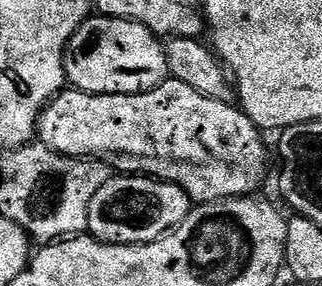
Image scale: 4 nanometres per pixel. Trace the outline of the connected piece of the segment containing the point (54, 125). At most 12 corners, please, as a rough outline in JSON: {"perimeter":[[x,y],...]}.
{"perimeter":[[173,78],[63,90],[37,135],[60,155],[253,196],[270,168],[241,107]]}

